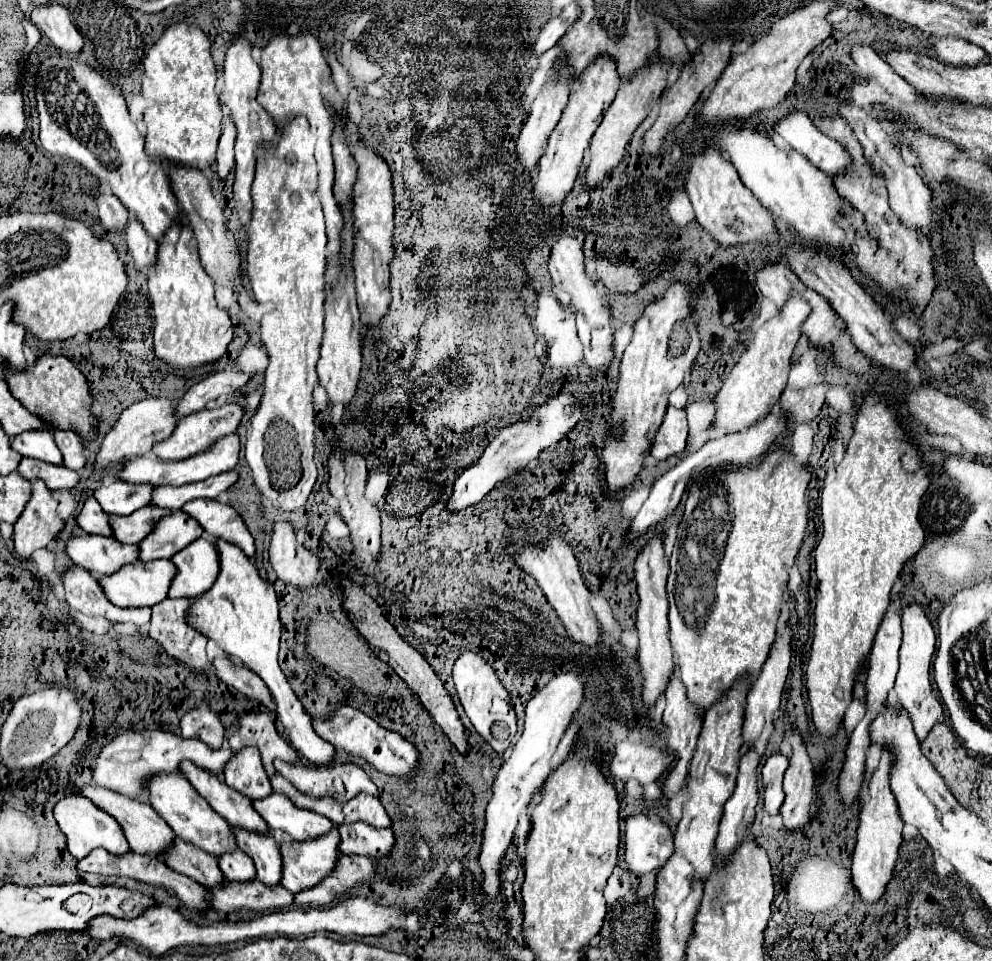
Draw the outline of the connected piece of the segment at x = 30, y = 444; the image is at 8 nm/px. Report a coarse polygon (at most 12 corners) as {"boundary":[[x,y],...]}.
{"boundary":[[24,431],[10,445],[24,457],[62,465],[52,431]]}

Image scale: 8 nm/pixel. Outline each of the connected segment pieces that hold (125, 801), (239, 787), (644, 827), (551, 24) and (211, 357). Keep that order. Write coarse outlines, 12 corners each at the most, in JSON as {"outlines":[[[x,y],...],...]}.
{"outlines":[[[116,791],[80,793],[124,827],[130,849],[160,859],[176,835],[146,801]],[[256,747],[238,751],[226,785],[252,801],[272,793]],[[632,815],[624,859],[632,873],[660,869],[672,855],[666,823]],[[568,5],[542,27],[534,45],[536,55],[560,41],[578,19],[578,5]],[[132,217],[126,243],[148,271],[158,359],[218,361],[228,313],[198,259],[192,229],[158,247]]]}

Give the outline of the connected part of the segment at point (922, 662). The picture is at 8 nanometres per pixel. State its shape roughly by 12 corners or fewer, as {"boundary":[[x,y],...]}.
{"boundary":[[916,601],[900,611],[896,693],[918,741],[944,709],[930,681],[936,633]]}

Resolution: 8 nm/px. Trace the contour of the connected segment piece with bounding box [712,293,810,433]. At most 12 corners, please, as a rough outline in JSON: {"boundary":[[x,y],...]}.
{"boundary":[[798,293],[714,399],[714,429],[746,431],[774,409],[810,305]]}

